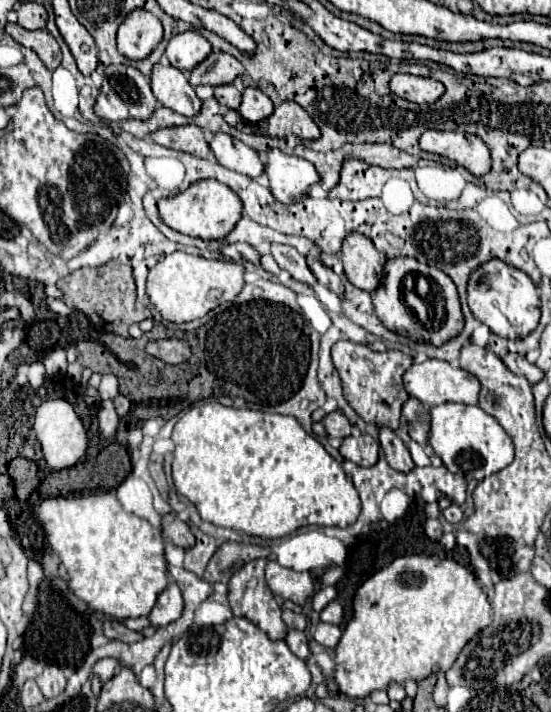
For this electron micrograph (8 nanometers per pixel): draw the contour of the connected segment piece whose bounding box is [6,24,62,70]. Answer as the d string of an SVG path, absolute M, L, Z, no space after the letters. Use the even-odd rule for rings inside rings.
M6 24L6 34L12 36L24 48L34 50L48 70L56 70L60 66L62 52L58 42L52 38L48 30L26 30L20 28L18 24Z

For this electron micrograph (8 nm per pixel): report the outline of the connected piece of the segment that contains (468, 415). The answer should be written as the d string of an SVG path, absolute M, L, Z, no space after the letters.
M446 402L440 406L432 406L430 414L432 414L432 428L430 428L428 444L442 458L444 466L450 472L464 476L466 480L470 478L480 482L482 478L500 472L514 460L512 438L498 424L498 420L486 414L480 406Z

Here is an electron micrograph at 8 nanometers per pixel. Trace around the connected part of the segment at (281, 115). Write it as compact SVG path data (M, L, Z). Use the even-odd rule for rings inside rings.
M282 102L276 106L272 116L268 116L268 134L272 138L286 138L294 134L304 140L316 140L320 136L318 126L308 116L308 112L296 102Z

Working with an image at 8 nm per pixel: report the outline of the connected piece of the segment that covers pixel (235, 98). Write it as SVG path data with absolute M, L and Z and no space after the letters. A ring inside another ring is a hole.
M222 84L222 86L216 86L214 88L214 96L216 100L222 104L222 106L228 106L232 110L236 110L240 106L240 92L236 90L234 84Z

